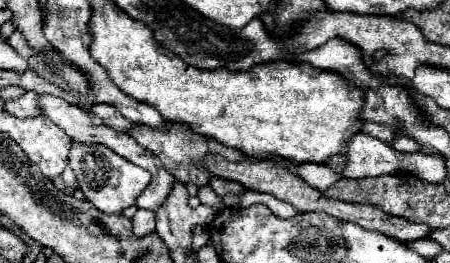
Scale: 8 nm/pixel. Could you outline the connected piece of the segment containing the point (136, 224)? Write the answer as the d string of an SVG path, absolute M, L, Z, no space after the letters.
M137 210L135 212L135 216L131 218L131 222L133 222L133 234L137 236L137 238L141 238L141 236L147 236L147 234L151 234L153 230L155 230L155 212L149 212L149 210Z

